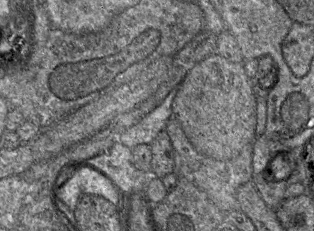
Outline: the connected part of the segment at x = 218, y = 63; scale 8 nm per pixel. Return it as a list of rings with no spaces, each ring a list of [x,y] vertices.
[[[214,53],[198,62],[184,77],[172,103],[173,118],[181,125],[194,148],[215,160],[235,158],[248,143],[256,138],[256,96],[252,80],[247,76],[243,63],[231,62]]]

